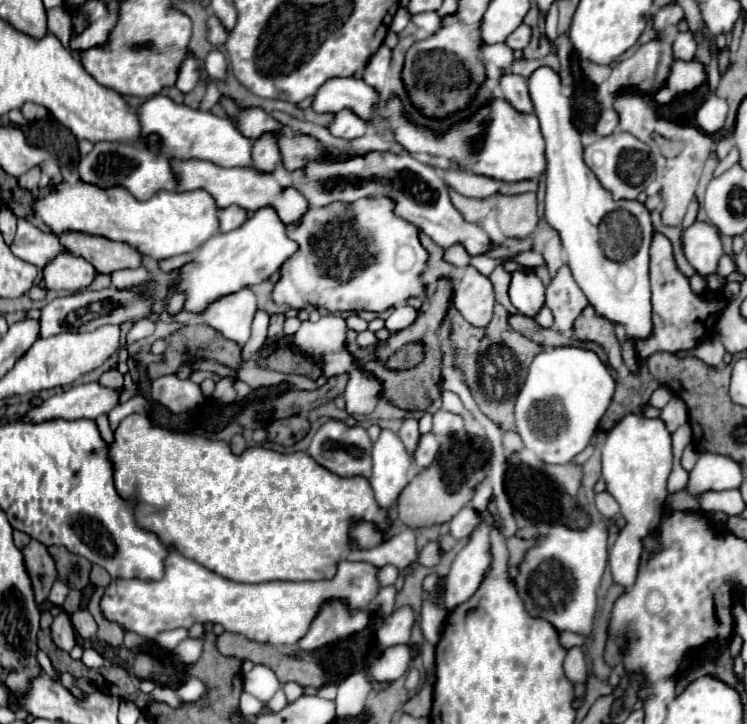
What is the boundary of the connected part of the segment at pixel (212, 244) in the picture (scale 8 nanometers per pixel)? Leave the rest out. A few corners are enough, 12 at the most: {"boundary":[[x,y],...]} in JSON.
{"boundary":[[273,206],[181,268],[189,312],[267,280],[297,250]]}

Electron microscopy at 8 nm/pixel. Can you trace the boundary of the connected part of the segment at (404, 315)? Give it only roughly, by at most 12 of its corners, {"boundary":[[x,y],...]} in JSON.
{"boundary":[[413,306],[393,308],[385,320],[387,330],[399,332],[417,318]]}

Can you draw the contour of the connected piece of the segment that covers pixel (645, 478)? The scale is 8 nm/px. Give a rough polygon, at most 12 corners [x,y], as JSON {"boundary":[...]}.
{"boundary":[[627,414],[601,450],[625,528],[609,552],[615,582],[635,582],[643,538],[669,494],[671,434]]}

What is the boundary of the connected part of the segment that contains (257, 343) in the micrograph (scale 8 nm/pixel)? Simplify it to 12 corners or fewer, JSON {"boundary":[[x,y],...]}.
{"boundary":[[255,314],[243,358],[255,356],[267,340],[271,314]]}

